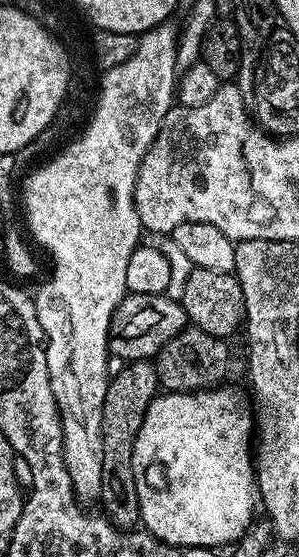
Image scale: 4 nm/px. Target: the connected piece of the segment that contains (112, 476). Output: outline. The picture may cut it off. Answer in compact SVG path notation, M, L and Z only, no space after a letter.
M151 360L127 362L109 380L102 409L102 491L99 504L105 517L119 529L132 530L140 521L133 447L150 403L159 394L156 366Z

